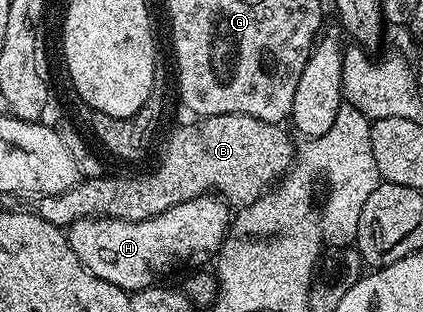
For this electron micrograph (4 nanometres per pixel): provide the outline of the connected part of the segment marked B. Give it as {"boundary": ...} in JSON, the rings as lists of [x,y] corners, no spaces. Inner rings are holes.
{"boundary":[[[207,114],[194,120],[191,126],[182,126],[171,132],[170,139],[166,142],[166,151],[162,154],[162,163],[151,174],[142,174],[139,178],[103,176],[79,180],[64,192],[39,197],[36,213],[44,220],[63,228],[70,227],[81,218],[119,218],[135,222],[148,220],[152,216],[168,212],[168,208],[211,192],[217,192],[235,207],[244,207],[249,202],[258,201],[295,165],[294,142],[282,129],[279,123],[256,120],[256,116],[247,114]]]}

